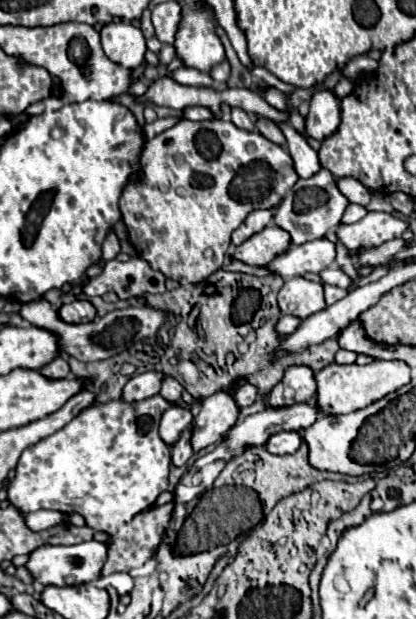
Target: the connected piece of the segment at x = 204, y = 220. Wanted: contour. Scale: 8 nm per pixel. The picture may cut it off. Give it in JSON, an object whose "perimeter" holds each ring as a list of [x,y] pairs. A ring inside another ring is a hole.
{"perimeter":[[[229,117],[207,121],[179,119],[171,129],[145,141],[139,165],[143,177],[135,181],[135,175],[131,175],[119,197],[119,209],[129,241],[141,259],[181,285],[201,283],[215,273],[225,261],[231,233],[245,221],[245,217],[255,209],[275,207],[299,179],[293,169],[293,159],[283,147],[271,143],[259,131],[235,127]]]}

